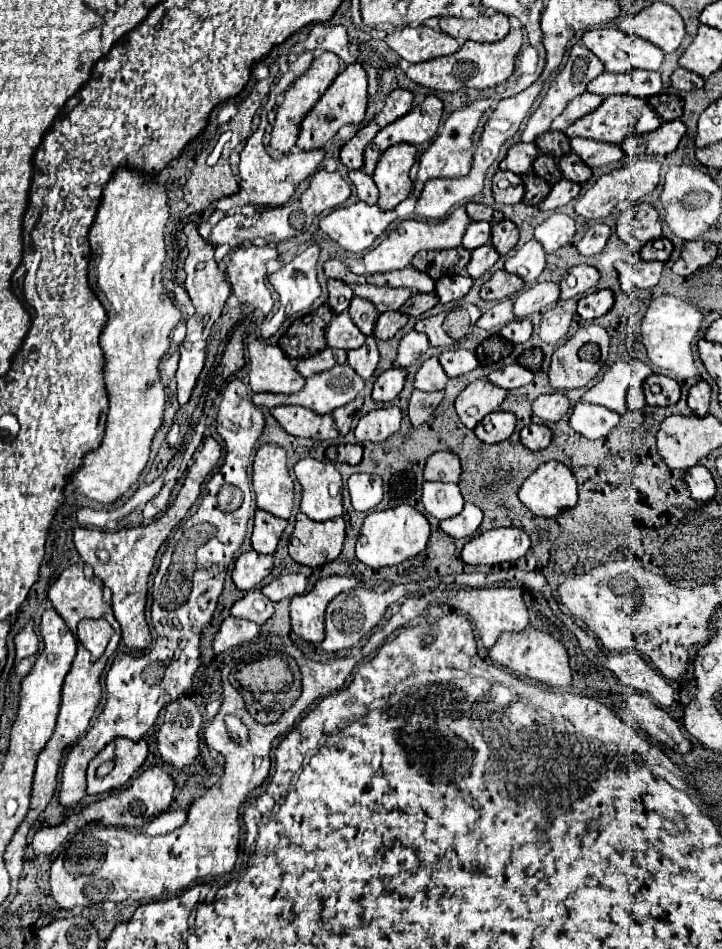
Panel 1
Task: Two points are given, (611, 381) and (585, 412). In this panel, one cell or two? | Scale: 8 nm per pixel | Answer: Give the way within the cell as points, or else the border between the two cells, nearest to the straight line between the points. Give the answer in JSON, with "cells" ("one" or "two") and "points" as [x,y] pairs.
{"cells":"two","points":[[580,402],[592,403],[593,405],[600,405],[606,407],[611,411],[617,412],[621,416]]}

